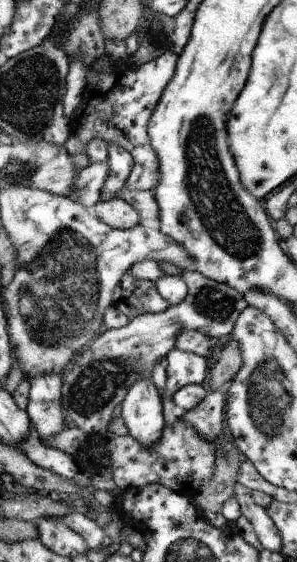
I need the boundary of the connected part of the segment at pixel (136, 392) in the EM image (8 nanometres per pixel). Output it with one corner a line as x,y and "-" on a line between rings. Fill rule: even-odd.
139,379
131,387
121,407
128,434
141,443
141,447
153,447
163,437
163,405
157,387
149,379

